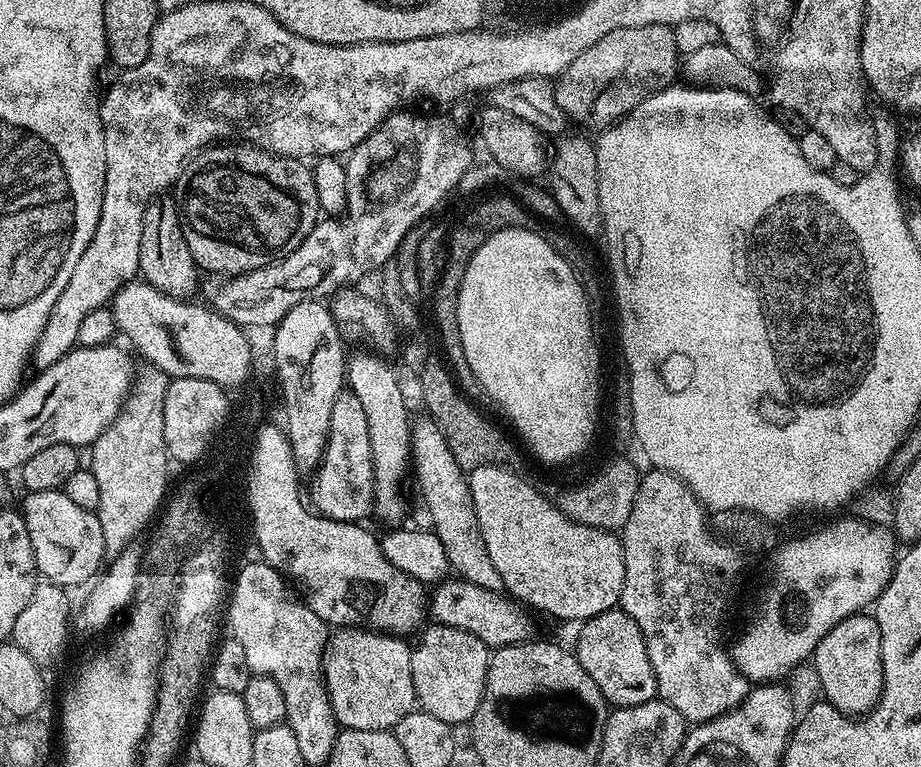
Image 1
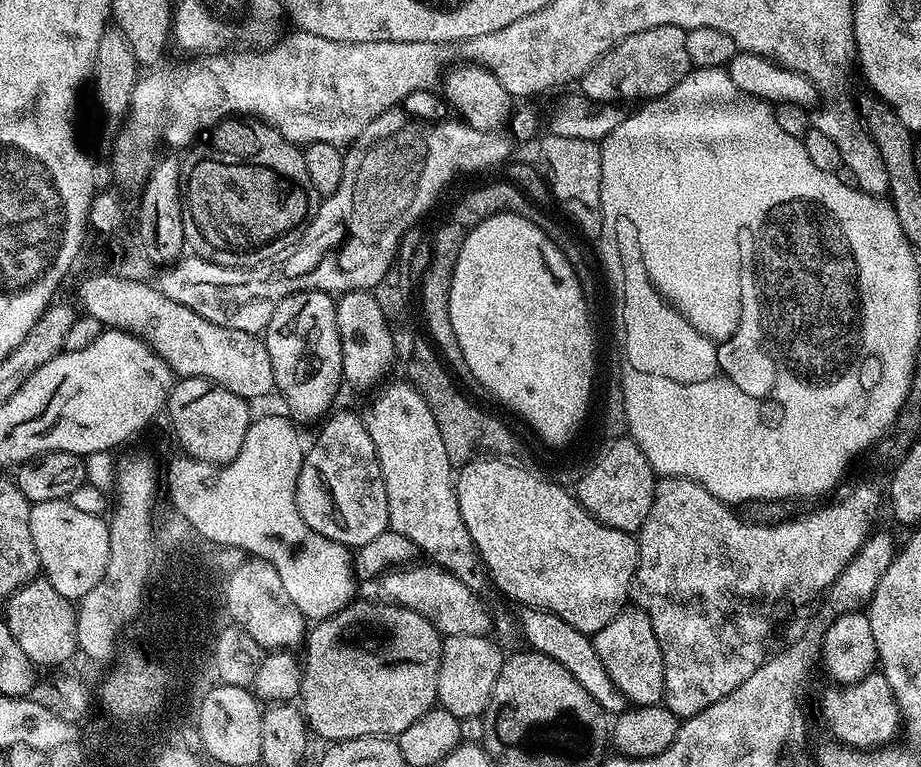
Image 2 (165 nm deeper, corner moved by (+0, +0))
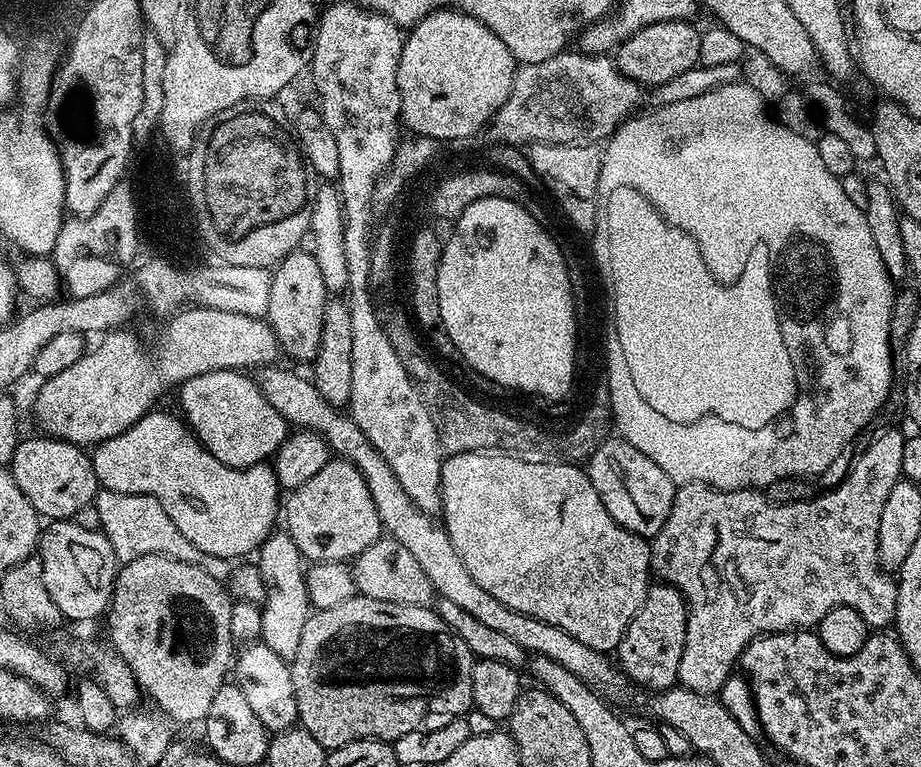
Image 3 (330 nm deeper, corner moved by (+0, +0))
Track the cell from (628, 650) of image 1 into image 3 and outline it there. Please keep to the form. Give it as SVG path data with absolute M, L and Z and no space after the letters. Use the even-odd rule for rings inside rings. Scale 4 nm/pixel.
M653 583L642 606L624 627L622 642L614 653L620 671L637 689L649 688L649 693L655 694L666 691L679 681L687 621L688 605L680 591L671 584Z

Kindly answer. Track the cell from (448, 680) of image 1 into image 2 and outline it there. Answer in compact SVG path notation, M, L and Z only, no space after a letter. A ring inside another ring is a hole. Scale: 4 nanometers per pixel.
M488 636L447 637L444 641L444 654L440 659L440 674L438 676L438 690L436 691L439 707L450 710L450 714L459 717L478 716L487 712L488 703L494 690L494 682L498 682L498 674L506 659L505 653L500 653L499 647L501 648L501 645Z

